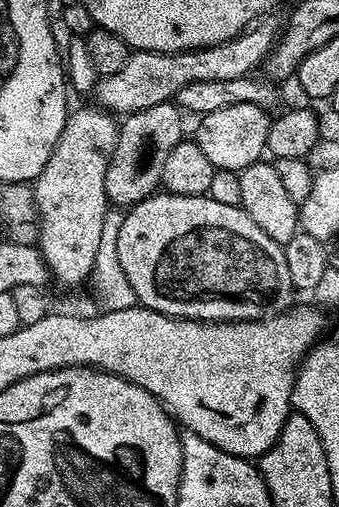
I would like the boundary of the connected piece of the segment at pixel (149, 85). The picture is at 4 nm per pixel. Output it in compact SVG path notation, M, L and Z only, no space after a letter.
M261 18L239 32L234 38L218 46L197 48L190 52L138 52L133 51L126 66L118 74L101 76L94 89L95 103L113 114L127 114L146 110L146 106L169 103L190 82L214 82L242 78L255 73L276 45L278 24L272 18Z

